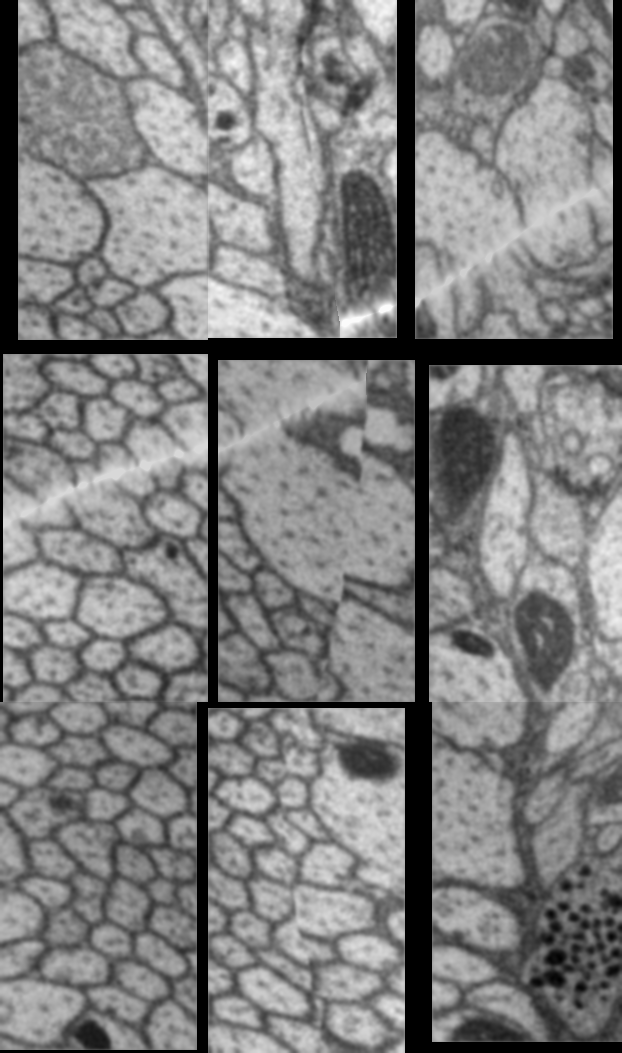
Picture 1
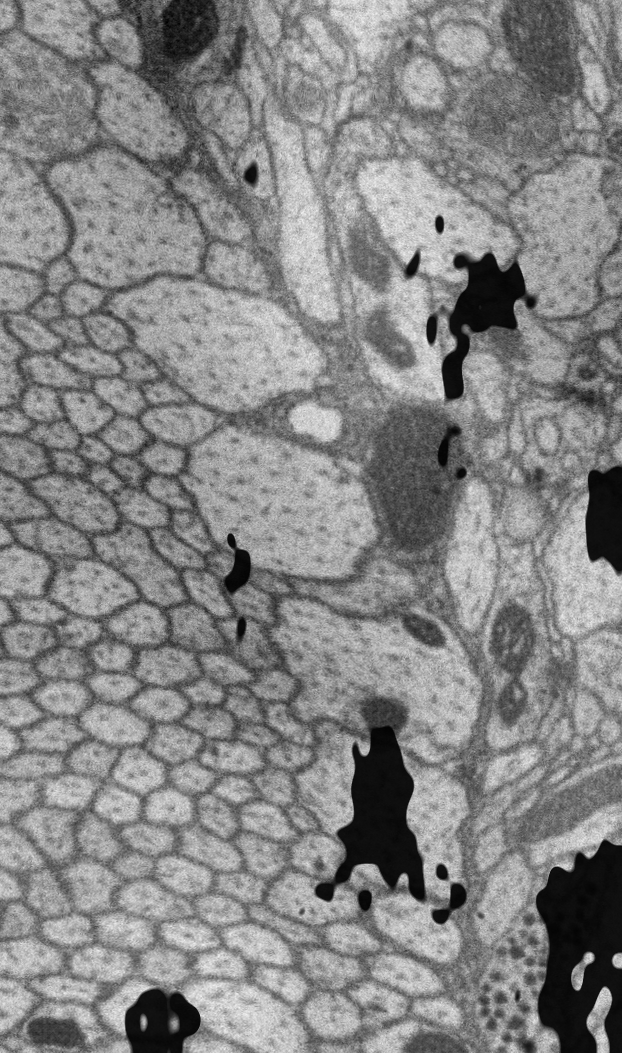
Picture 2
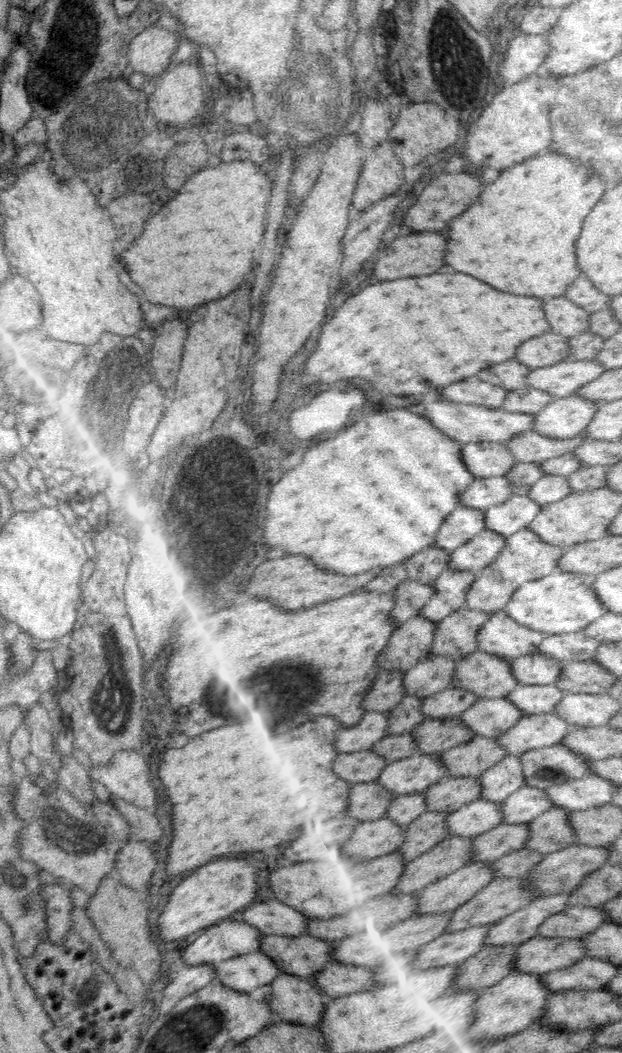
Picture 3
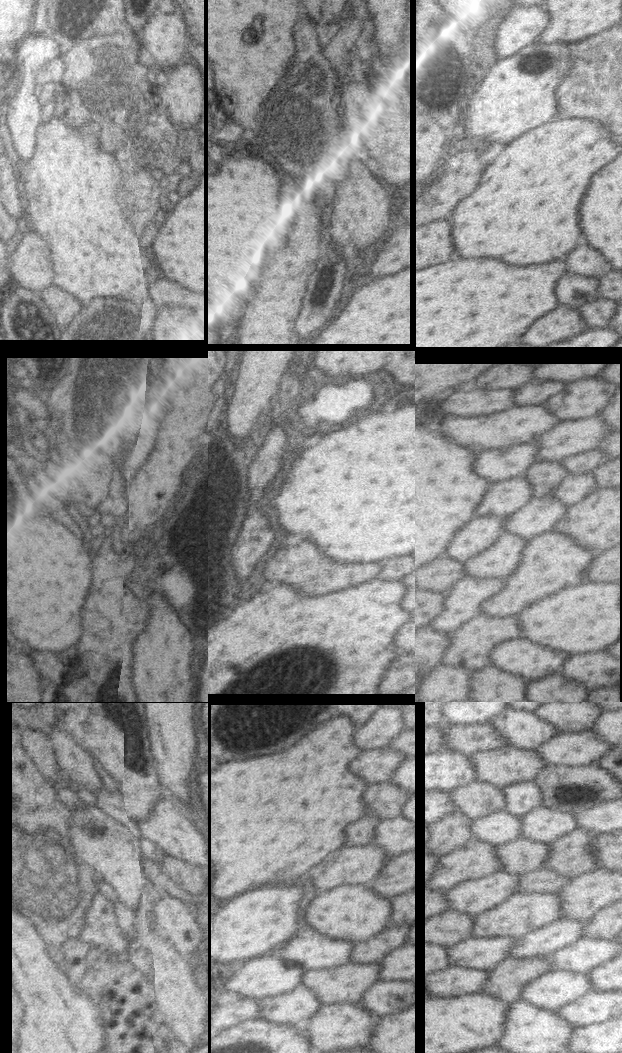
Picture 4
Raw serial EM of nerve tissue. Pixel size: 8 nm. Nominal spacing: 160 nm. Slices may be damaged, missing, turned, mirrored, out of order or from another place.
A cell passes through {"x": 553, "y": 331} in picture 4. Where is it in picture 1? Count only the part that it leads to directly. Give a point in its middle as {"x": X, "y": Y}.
{"x": 145, "y": 313}

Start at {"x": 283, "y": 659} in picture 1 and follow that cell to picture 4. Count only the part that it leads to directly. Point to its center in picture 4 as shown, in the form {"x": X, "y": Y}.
{"x": 424, "y": 650}

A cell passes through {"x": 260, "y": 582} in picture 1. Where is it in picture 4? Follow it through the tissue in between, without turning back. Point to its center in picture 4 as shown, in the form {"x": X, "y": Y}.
{"x": 440, "y": 577}

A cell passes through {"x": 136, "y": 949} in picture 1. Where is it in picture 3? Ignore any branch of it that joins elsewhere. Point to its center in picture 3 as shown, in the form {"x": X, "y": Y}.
{"x": 518, "y": 927}

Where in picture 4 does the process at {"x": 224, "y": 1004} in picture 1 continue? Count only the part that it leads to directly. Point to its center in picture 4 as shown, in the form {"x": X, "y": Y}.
{"x": 456, "y": 981}

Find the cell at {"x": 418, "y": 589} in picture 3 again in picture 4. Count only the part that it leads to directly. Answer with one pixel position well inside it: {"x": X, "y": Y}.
{"x": 422, "y": 606}

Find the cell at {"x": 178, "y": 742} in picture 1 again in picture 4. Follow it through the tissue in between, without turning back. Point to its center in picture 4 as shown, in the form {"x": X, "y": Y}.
{"x": 522, "y": 729}

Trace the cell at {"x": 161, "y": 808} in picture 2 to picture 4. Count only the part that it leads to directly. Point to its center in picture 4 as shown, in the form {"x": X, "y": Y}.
{"x": 501, "y": 828}

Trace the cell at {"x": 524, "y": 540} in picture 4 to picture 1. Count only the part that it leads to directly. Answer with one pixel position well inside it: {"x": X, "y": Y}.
{"x": 227, "y": 578}

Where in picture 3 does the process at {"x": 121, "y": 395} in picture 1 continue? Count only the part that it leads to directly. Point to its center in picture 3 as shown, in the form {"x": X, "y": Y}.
{"x": 529, "y": 401}

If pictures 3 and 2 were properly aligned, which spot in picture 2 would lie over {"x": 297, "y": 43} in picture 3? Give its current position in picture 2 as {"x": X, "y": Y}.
{"x": 321, "y": 39}

